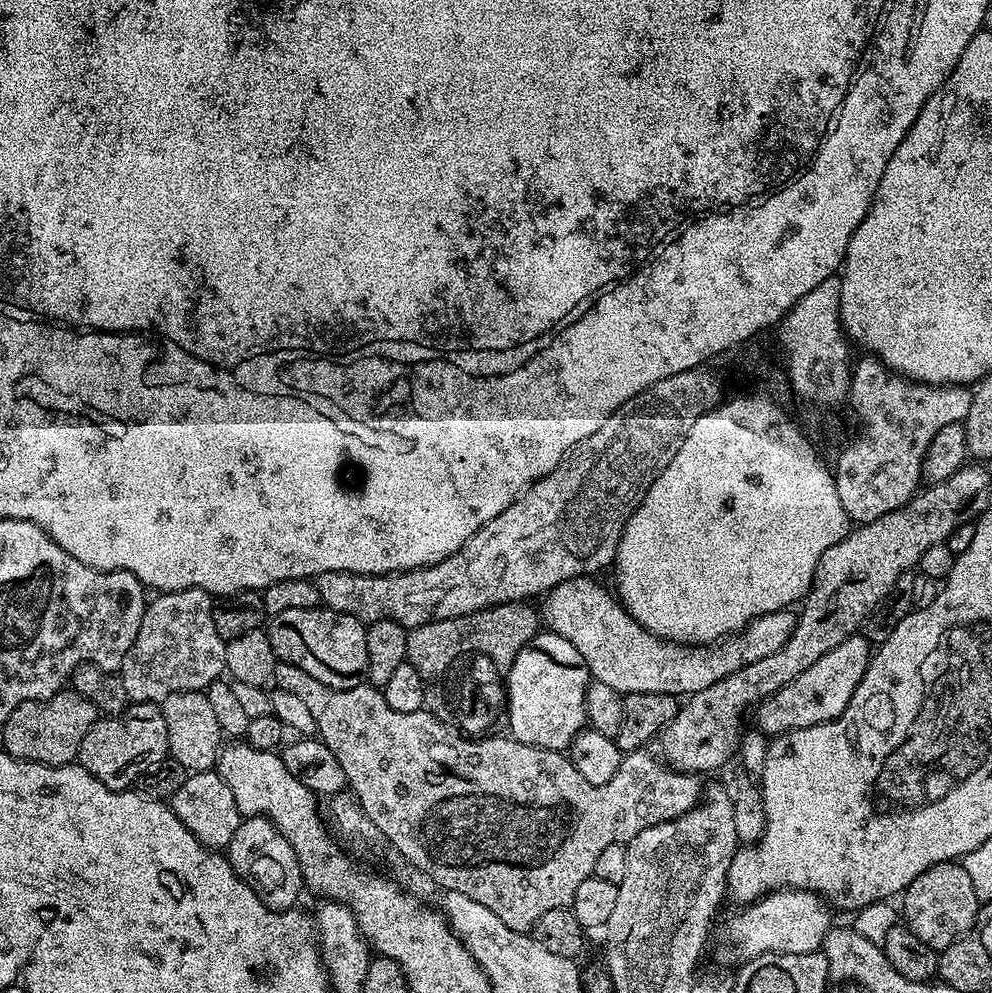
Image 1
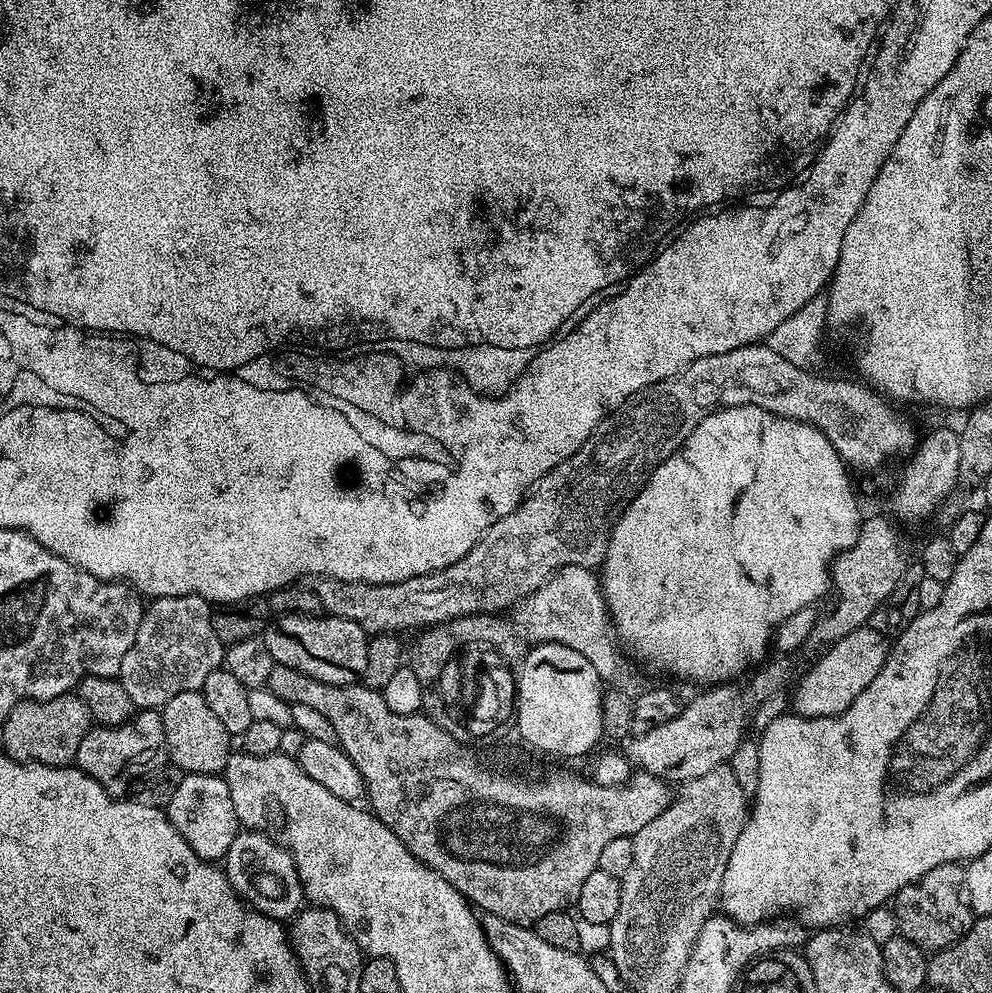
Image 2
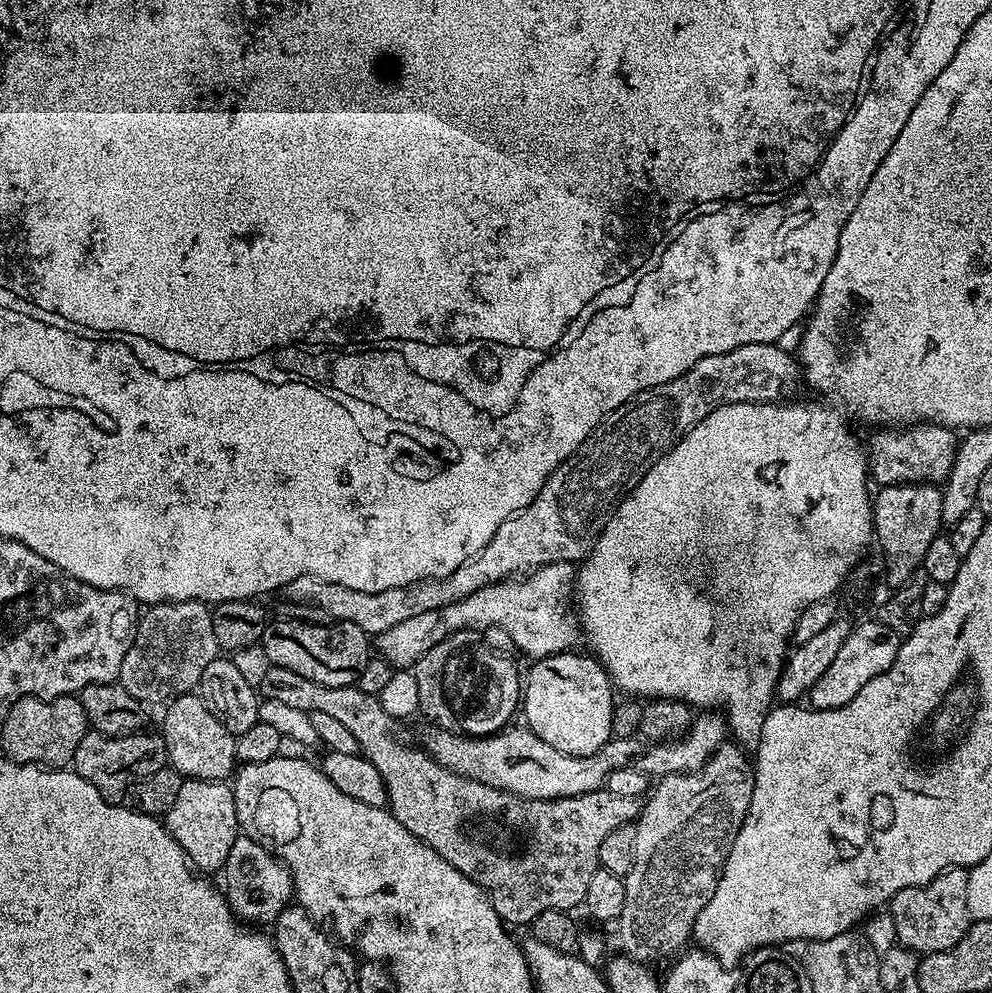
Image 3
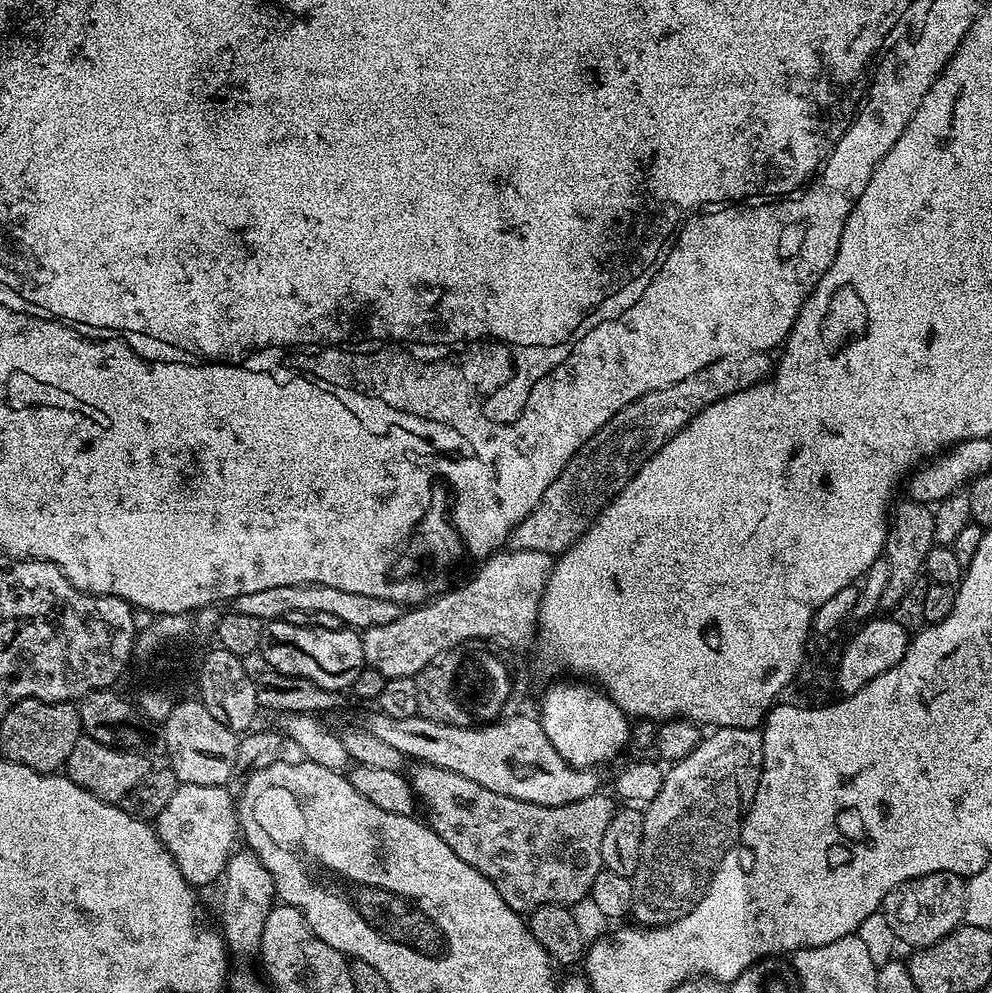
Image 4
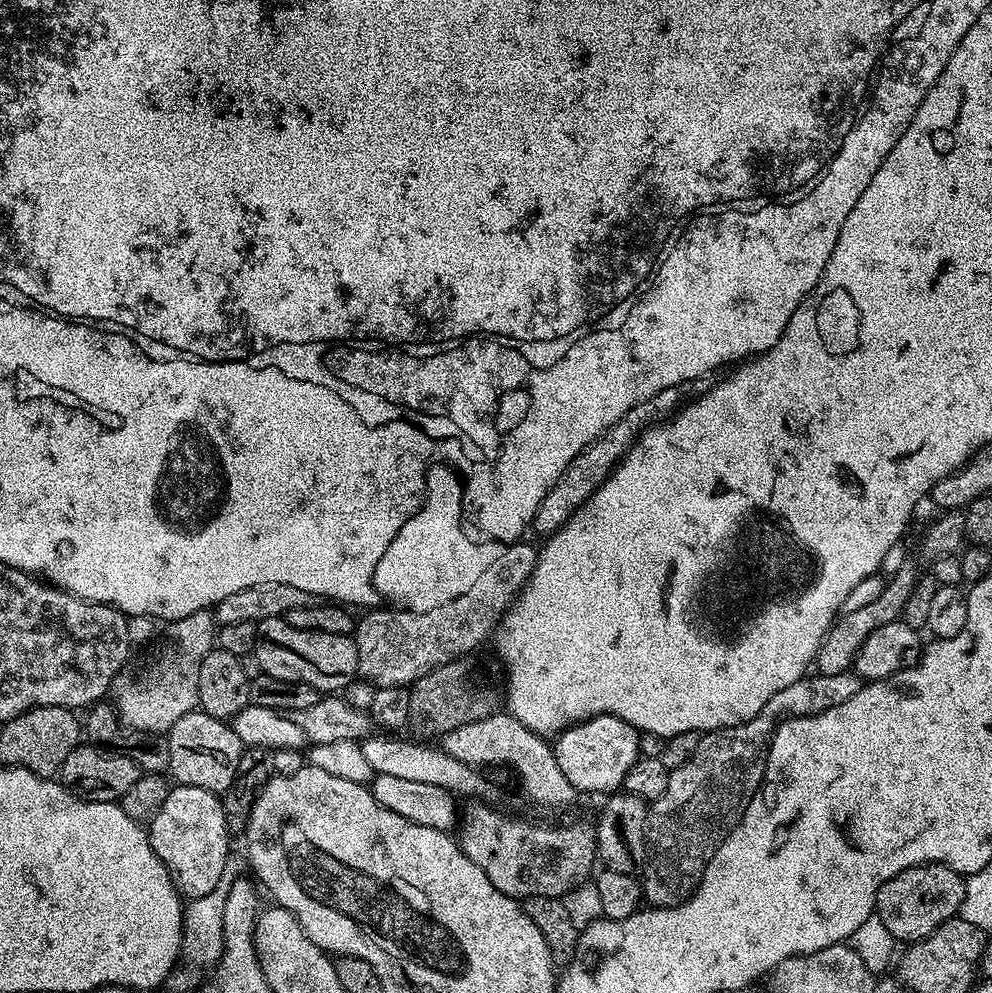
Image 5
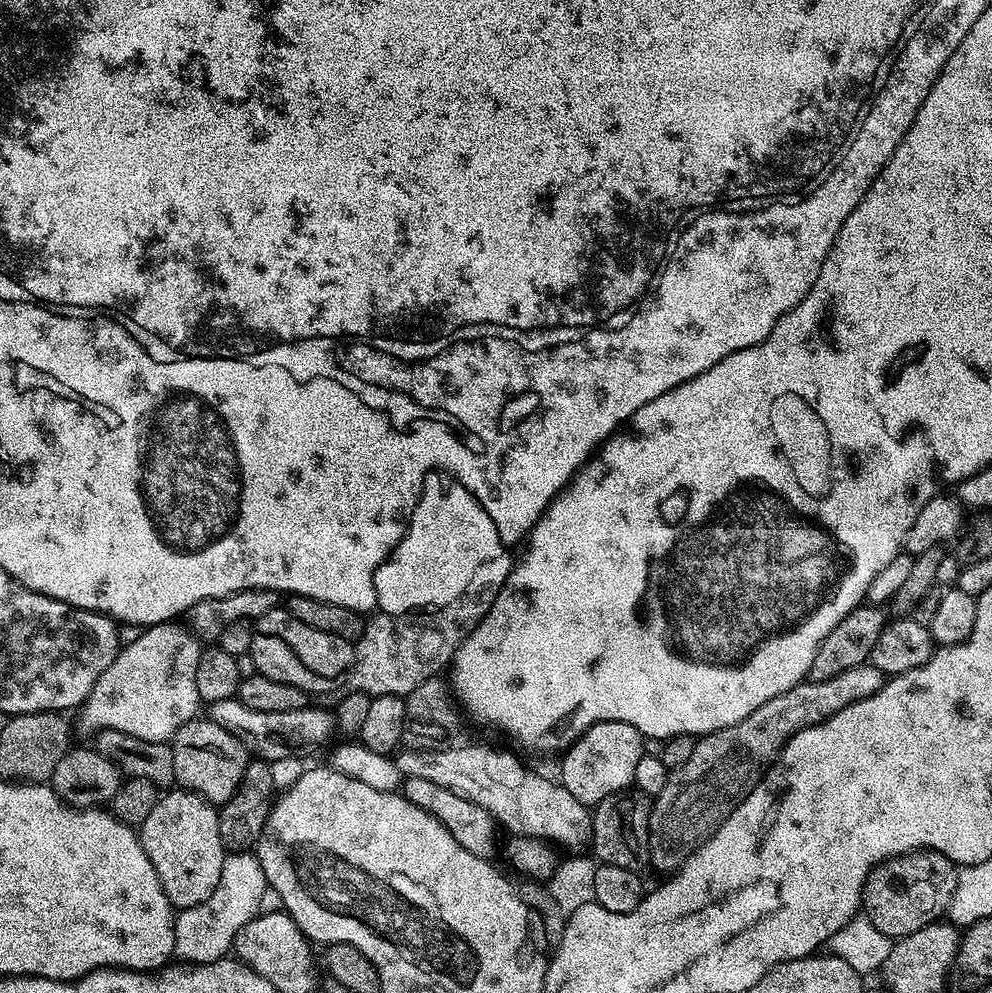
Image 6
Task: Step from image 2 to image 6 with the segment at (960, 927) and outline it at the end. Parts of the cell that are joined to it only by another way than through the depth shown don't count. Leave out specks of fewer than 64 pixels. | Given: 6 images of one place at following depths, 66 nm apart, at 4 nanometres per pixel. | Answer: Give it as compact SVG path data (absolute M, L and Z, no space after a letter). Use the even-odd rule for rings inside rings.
M921 850L910 852L895 858L889 858L879 864L868 876L864 884L863 911L868 921L877 928L885 938L899 938L914 934L914 930L922 930L922 926L937 923L947 913L948 904L956 889L957 865L937 852Z

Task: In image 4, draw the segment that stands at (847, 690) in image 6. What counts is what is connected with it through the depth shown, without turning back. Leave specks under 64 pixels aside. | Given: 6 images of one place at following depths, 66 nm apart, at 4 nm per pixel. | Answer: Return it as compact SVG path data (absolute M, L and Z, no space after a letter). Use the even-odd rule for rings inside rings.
M720 726L701 739L700 745L686 758L675 761L665 771L662 790L646 807L644 813L644 833L640 851L640 867L631 877L632 911L631 919L640 926L668 924L685 916L692 906L700 901L712 871L720 862L720 857L728 851L737 839L742 817L752 805L756 784L760 780L762 742L764 734L760 728L749 726Z

